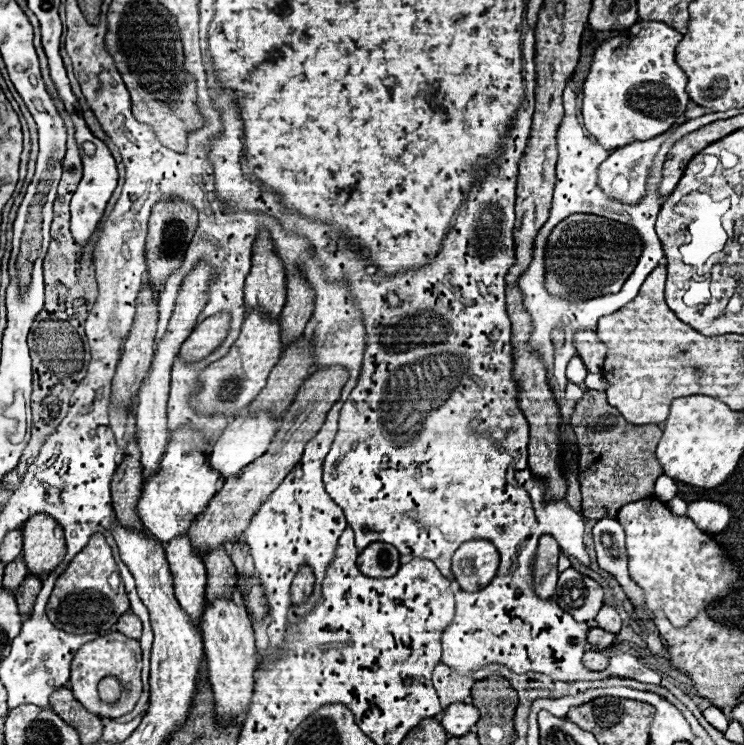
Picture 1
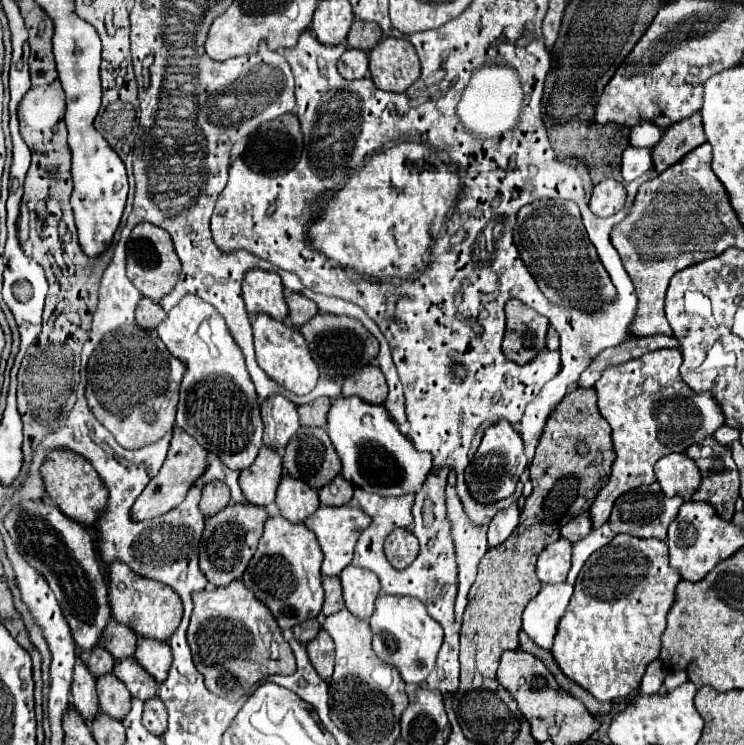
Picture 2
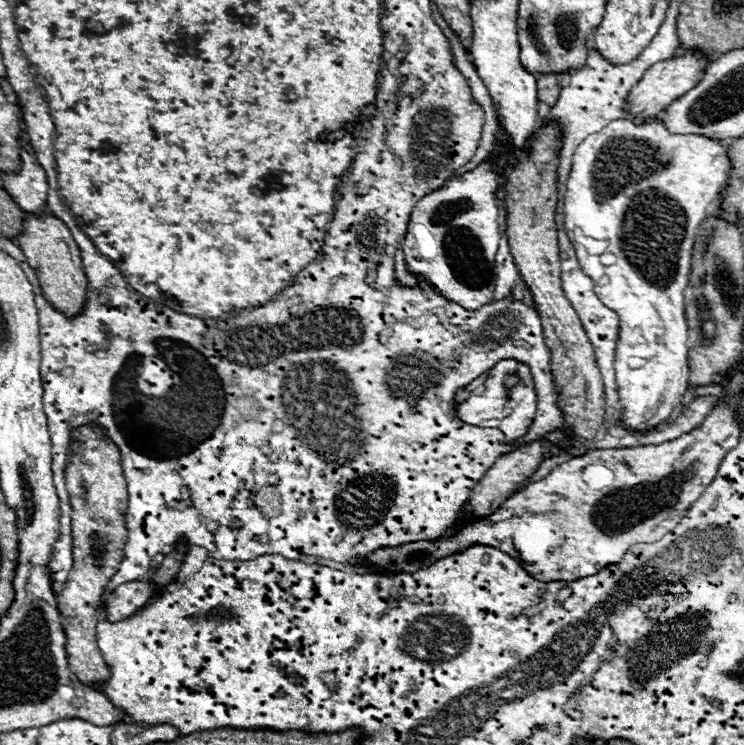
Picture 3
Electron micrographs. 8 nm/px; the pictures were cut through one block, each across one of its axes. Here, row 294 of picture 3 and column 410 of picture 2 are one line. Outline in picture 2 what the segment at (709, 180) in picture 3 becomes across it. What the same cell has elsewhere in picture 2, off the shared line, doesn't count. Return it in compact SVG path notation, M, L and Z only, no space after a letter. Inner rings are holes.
M386 596L376 598L376 610L370 618L370 628L374 634L372 648L378 658L386 664L398 668L406 684L422 684L436 664L436 654L442 646L442 626L426 612L424 604L410 596Z

